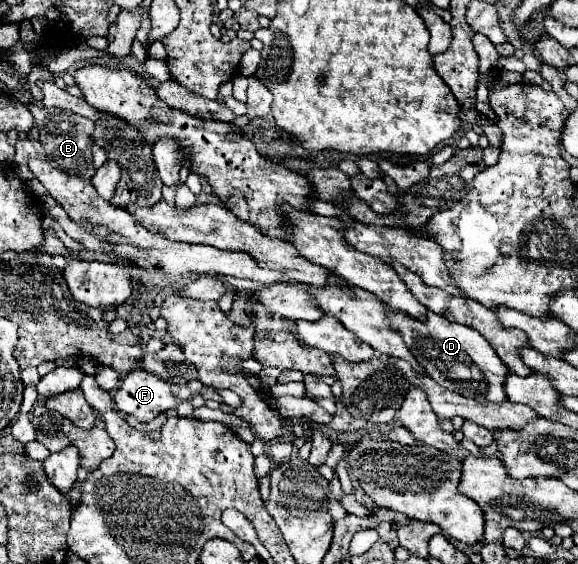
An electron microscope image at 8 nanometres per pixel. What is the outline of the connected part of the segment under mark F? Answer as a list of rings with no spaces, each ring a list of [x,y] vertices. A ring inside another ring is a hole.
[[[133,369],[113,395],[119,411],[137,417],[139,421],[151,421],[159,413],[177,407],[171,387],[157,375],[145,369]]]

